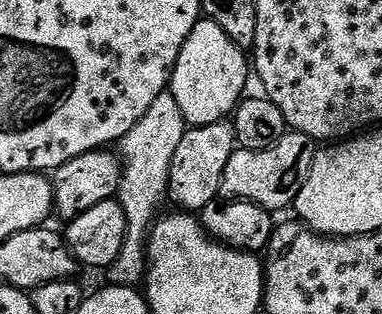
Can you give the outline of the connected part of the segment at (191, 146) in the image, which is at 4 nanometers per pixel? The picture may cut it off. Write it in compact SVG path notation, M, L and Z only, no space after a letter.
M232 121L186 129L183 141L175 151L175 160L171 160L168 201L174 202L177 205L174 207L185 212L199 212L207 208L207 204L218 201L222 197L221 185L227 160L231 160L236 149L237 134L233 130Z

